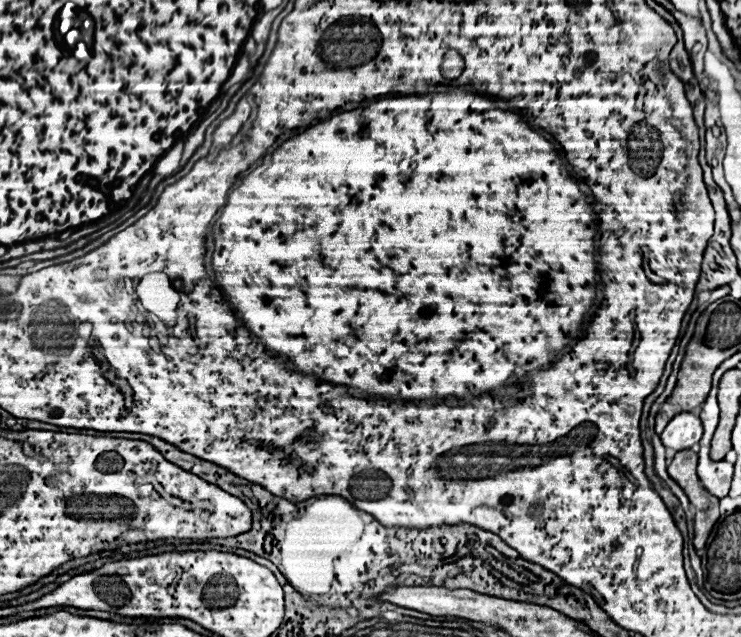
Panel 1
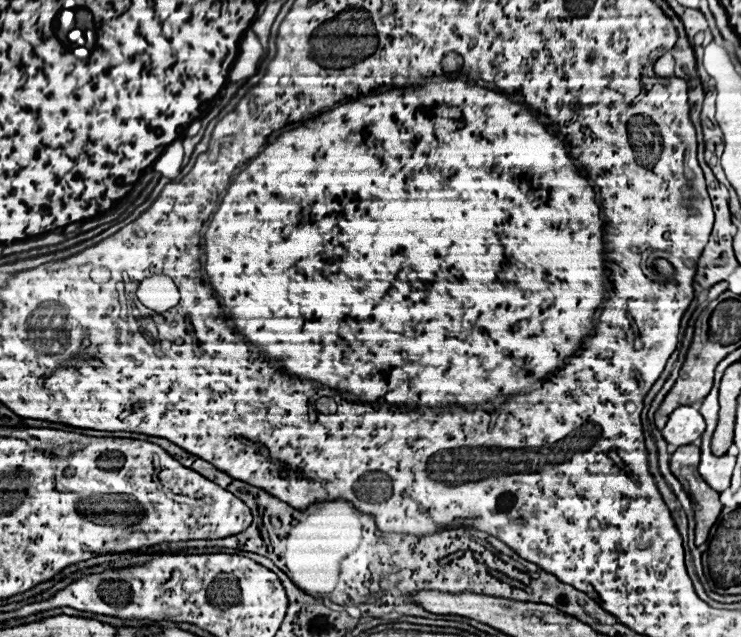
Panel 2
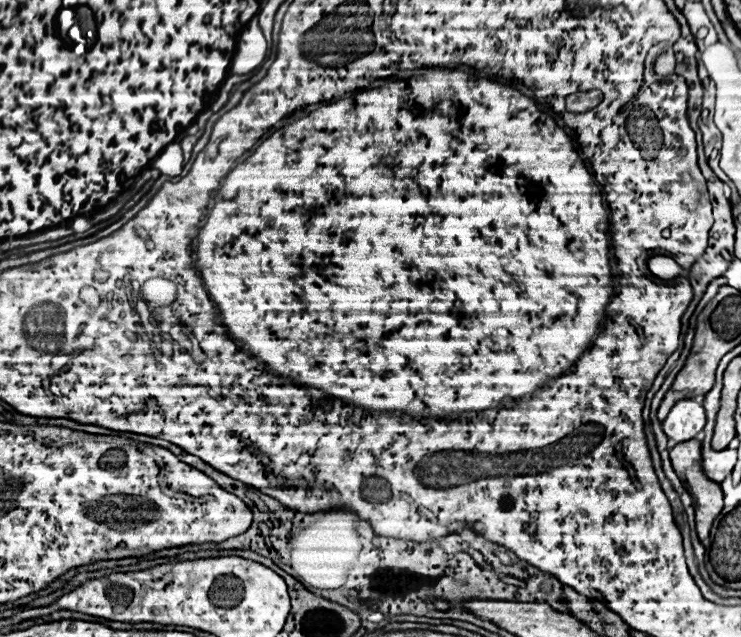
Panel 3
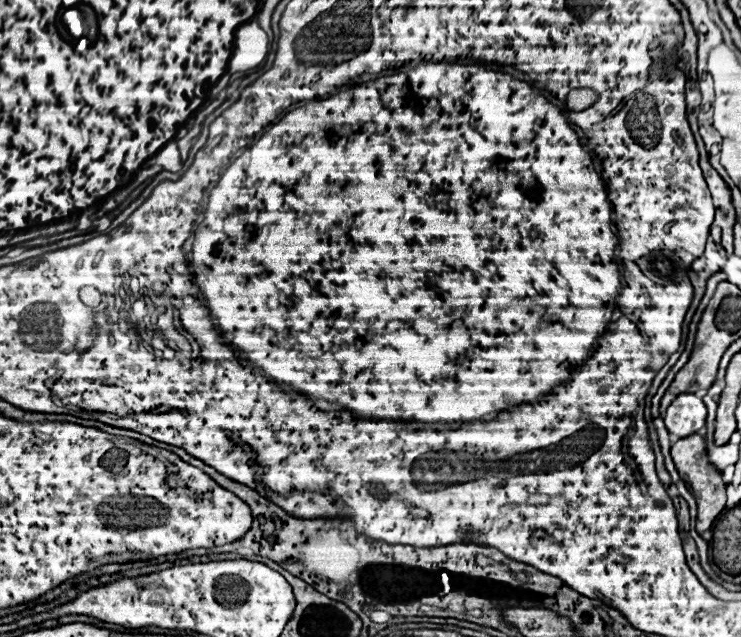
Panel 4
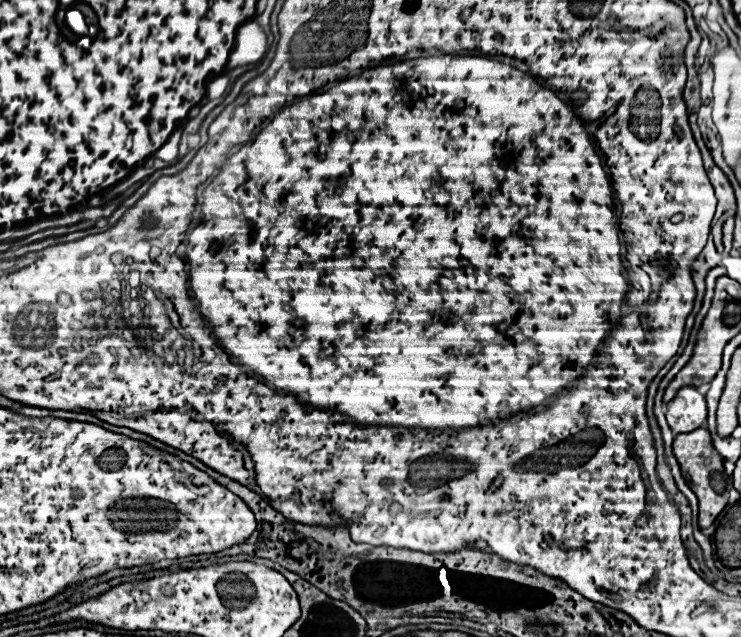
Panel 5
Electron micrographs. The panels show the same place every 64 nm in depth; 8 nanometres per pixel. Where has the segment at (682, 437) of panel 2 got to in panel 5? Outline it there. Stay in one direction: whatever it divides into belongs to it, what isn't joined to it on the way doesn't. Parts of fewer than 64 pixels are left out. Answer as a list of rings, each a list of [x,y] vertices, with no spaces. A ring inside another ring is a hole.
[[[682,386],[678,390],[678,394],[674,396],[674,400],[670,400],[666,404],[666,408],[668,408],[666,410],[666,420],[668,420],[674,434],[676,432],[692,432],[692,428],[700,428],[706,420],[706,412],[708,412],[706,410],[706,396],[700,394],[698,388],[694,388],[694,386]]]

